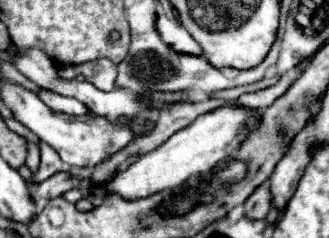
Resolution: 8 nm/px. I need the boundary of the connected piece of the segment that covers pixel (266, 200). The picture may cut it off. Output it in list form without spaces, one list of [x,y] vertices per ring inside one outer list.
[[[264,182],[244,202],[244,216],[250,220],[264,220],[270,208],[272,208],[272,196],[268,192],[268,184]]]

